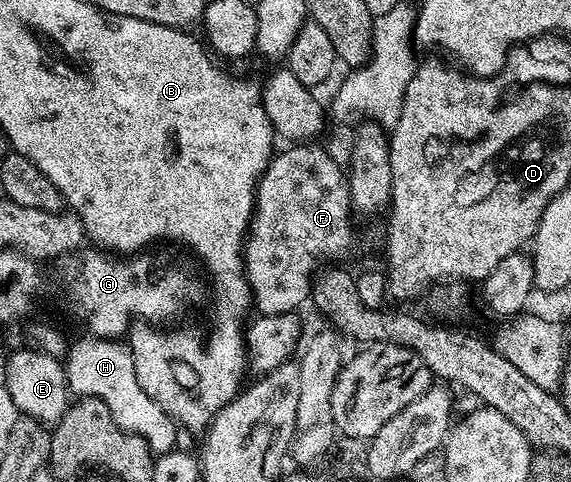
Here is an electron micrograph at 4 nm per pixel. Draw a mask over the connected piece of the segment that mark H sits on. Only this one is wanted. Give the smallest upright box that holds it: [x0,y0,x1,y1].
[73,336,176,455]

